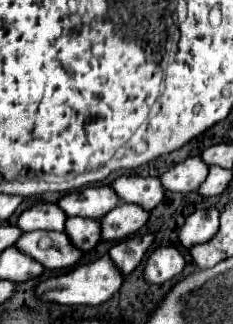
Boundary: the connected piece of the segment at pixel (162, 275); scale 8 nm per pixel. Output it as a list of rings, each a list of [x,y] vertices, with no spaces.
[[[160,246],[156,248],[144,268],[144,278],[150,284],[164,284],[178,276],[186,266],[184,256],[174,246]]]

